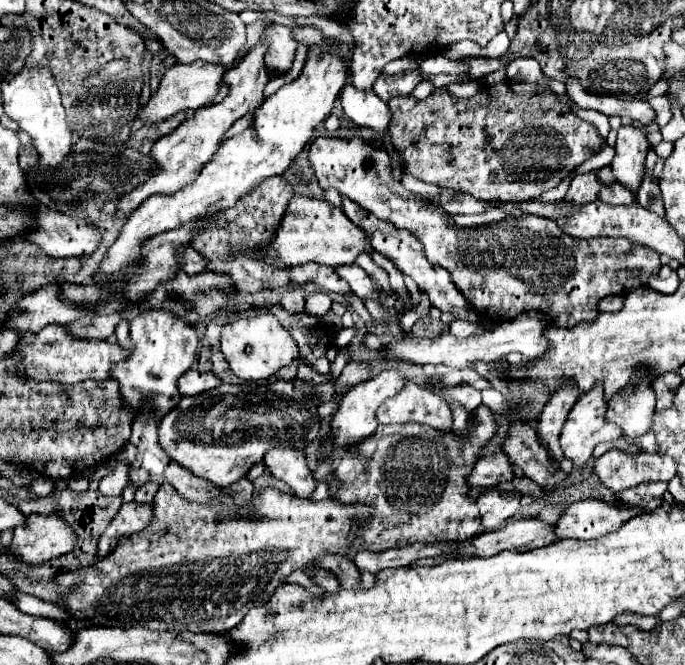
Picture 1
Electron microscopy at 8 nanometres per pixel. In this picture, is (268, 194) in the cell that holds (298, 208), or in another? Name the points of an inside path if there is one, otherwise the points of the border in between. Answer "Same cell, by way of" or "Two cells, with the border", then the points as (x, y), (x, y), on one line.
Two cells, with the border (294, 195), (271, 241), (263, 248), (256, 249)

